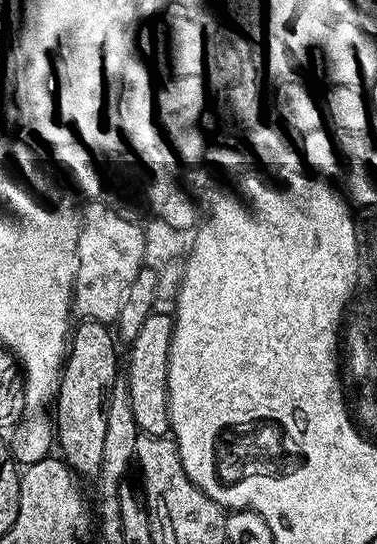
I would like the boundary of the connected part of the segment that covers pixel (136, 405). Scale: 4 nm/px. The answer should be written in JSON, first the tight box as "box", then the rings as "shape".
{"box":[128,311,173,437],"shape":[[[154,311],[149,314],[147,323],[139,327],[139,335],[128,346],[129,349],[129,398],[131,411],[135,411],[137,428],[142,434],[163,437],[169,428],[169,388],[167,387],[167,367],[169,348],[173,334],[173,317],[170,314]]]}

